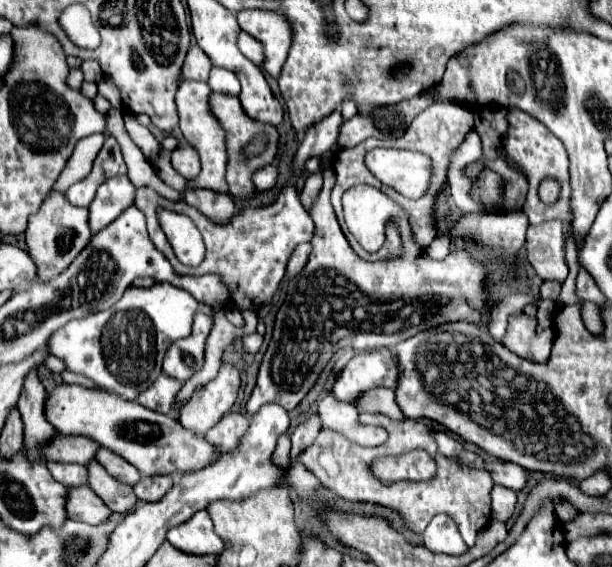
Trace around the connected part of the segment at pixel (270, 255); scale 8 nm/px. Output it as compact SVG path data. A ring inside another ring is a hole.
M290 183L288 187L284 187L284 205L270 205L264 209L254 209L248 207L240 213L234 215L234 219L228 225L214 225L210 219L206 219L200 211L196 211L194 207L186 205L184 201L180 203L172 203L164 197L160 197L152 187L140 187L136 191L136 207L140 211L144 211L146 215L146 223L148 223L148 235L152 239L152 243L156 245L158 251L162 251L166 255L166 259L172 263L174 271L180 275L202 275L202 273L220 273L224 277L224 281L228 283L228 287L232 289L232 305L236 309L256 309L262 305L270 305L274 291L278 289L278 283L282 281L284 273L286 273L286 261L290 257L290 253L294 251L296 245L300 243L308 243L312 239L312 219L308 215L308 211L302 207L294 185ZM158 205L162 209L170 209L182 215L188 215L194 225L198 227L198 231L202 233L204 241L206 241L206 257L198 267L184 267L178 263L160 223L158 223Z

